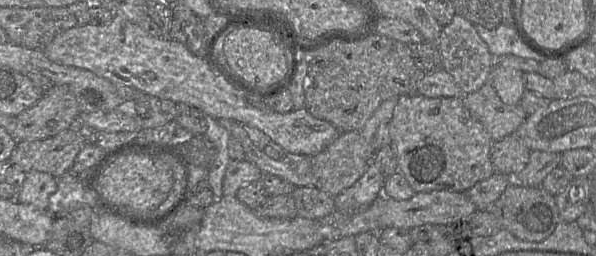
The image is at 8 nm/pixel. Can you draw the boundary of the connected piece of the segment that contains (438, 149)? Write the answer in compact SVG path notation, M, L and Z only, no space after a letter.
M418 93L398 97L389 123L397 171L415 192L465 192L495 171L490 153L493 140L483 124L463 105L461 97L430 98Z

